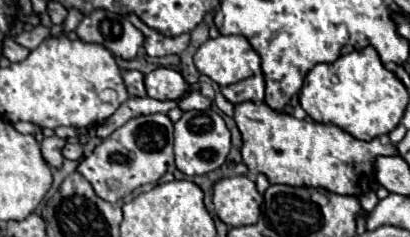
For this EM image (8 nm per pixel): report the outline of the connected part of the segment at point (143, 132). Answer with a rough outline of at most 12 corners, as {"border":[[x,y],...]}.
{"border":[[141,115],[77,171],[115,203],[173,163],[173,123]]}

